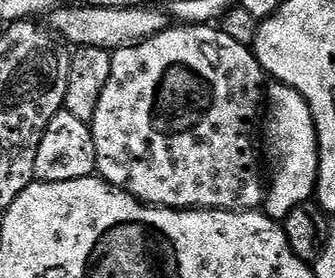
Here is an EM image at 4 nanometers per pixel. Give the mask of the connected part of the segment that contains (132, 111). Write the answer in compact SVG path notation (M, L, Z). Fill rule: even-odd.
M176 24L153 38L145 38L143 42L122 46L112 54L110 80L106 80L106 88L102 88L98 108L90 123L94 136L96 174L117 190L132 194L139 202L149 206L165 206L171 210L260 210L264 205L266 182L265 179L260 179L262 154L258 149L258 123L261 121L262 107L266 102L266 75L264 69L260 67L260 61L249 47L247 50L238 39L231 38L230 35L215 30L216 28L212 24L203 26Z

